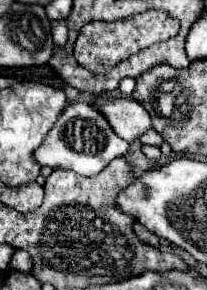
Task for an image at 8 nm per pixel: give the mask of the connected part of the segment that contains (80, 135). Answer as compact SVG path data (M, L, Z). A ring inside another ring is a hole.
M74 102L62 112L58 122L50 130L44 146L34 152L34 158L42 166L68 168L80 176L96 176L114 158L122 158L124 154L128 154L128 150L130 144L112 130L112 126L106 122L106 116L92 102Z

